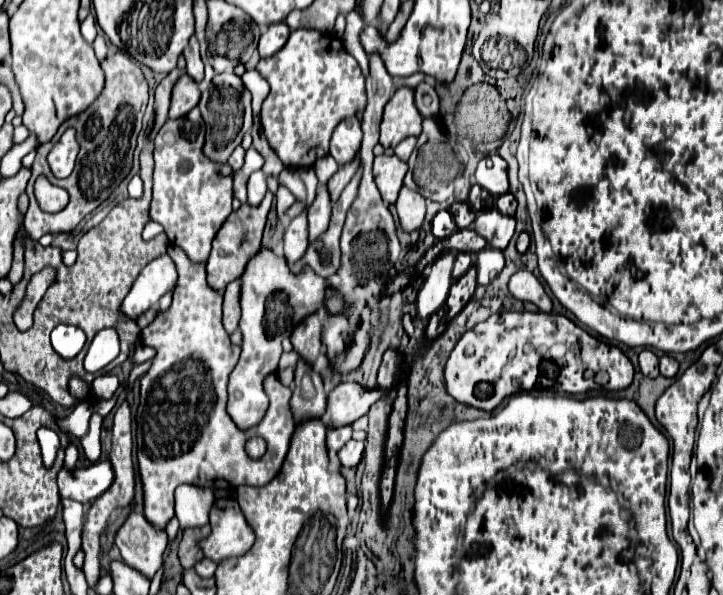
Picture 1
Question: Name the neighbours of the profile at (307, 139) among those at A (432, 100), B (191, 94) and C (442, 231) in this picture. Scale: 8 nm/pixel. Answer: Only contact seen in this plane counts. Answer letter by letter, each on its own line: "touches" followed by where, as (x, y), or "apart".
A: apart
B: apart
C: apart

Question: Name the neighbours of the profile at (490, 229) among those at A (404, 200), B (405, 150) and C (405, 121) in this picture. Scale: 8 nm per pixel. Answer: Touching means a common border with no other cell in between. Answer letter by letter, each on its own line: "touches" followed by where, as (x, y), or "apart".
A: apart
B: apart
C: apart

